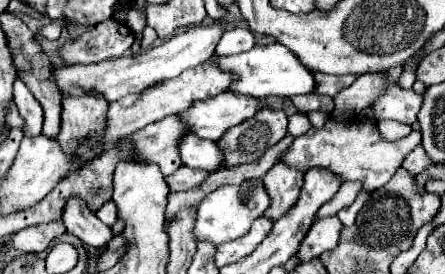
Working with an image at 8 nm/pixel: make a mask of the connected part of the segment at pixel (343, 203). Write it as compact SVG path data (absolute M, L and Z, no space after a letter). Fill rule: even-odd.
M342 183L340 189L338 189L338 193L336 193L328 203L324 203L324 205L318 209L316 217L336 215L340 209L350 207L350 205L354 203L354 199L356 199L358 193L360 193L360 183Z

